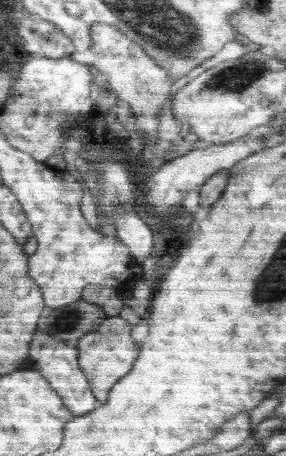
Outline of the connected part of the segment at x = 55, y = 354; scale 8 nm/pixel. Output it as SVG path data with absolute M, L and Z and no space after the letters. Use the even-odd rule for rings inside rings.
M39 323L37 330L34 331L33 342L30 343L28 357L24 359L24 365L22 365L21 370L36 370L35 372L38 372L38 375L44 378L52 389L58 392L58 396L62 398L62 402L64 402L66 408L74 414L74 417L82 416L98 408L98 406L100 406L100 401L94 396L94 393L92 393L90 384L84 377L80 365L78 365L78 347L74 346L74 344L67 344L66 341L62 341L62 339L56 339L56 337L48 335L48 333L42 331L40 327L41 324Z

